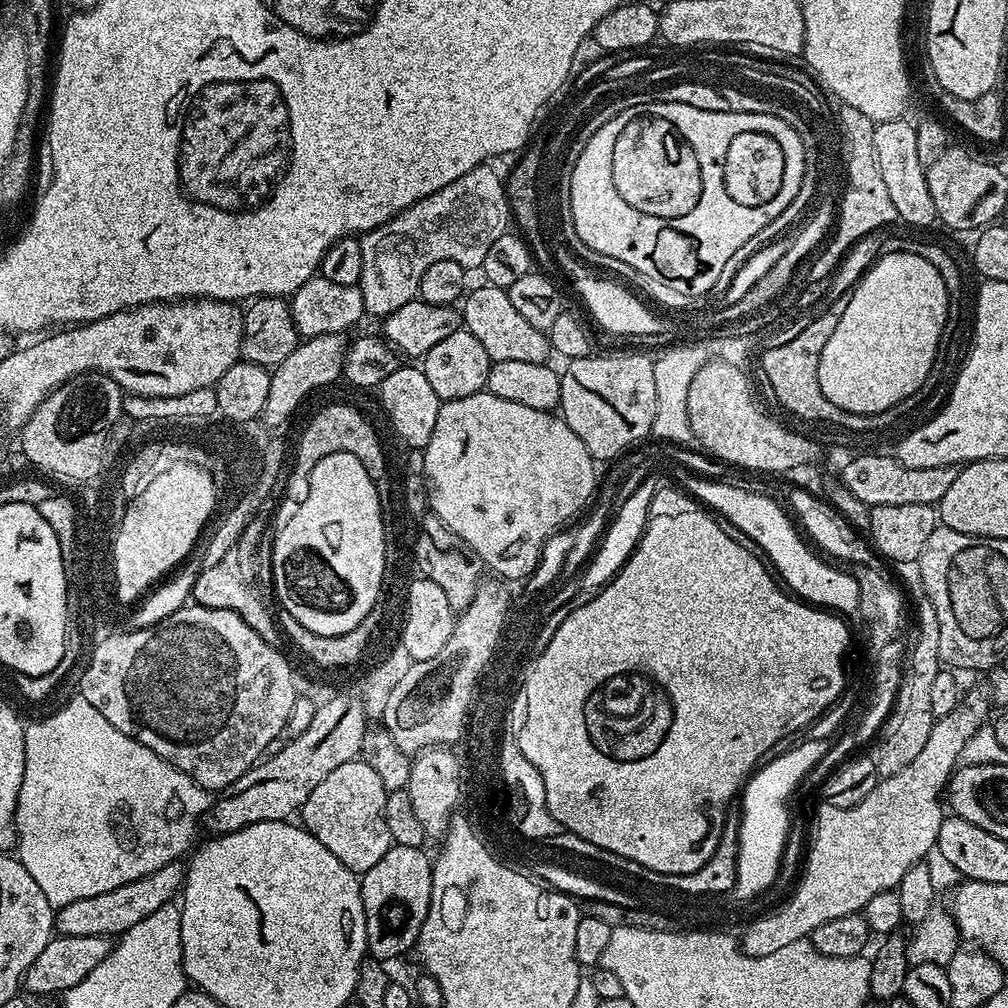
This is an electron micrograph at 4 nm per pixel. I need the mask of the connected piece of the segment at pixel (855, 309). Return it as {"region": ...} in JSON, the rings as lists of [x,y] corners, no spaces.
{"region":[[[910,252],[881,255],[852,288],[847,303],[836,317],[830,342],[822,346],[822,358],[818,358],[818,386],[822,386],[822,394],[826,394],[834,406],[863,416],[900,406],[927,382],[944,336],[948,313],[946,285],[926,258]]]}

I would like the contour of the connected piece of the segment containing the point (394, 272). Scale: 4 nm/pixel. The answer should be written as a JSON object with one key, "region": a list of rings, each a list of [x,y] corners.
{"region":[[[487,163],[480,164],[441,190],[400,211],[382,226],[361,235],[359,241],[362,246],[363,266],[359,287],[367,315],[385,318],[415,299],[419,293],[422,275],[434,262],[454,261],[466,270],[479,269],[483,265],[491,243],[509,229],[512,220],[505,181],[492,167],[494,166]]]}

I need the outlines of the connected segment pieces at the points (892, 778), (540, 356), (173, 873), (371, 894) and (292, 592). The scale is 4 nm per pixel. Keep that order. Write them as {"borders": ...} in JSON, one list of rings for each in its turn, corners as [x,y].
{"borders":[[[[965,691],[960,697],[958,706],[954,706],[954,710],[950,714],[939,717],[936,723],[932,725],[930,730],[930,738],[926,738],[926,746],[922,746],[922,750],[918,753],[918,758],[914,758],[914,762],[910,762],[910,766],[906,766],[902,770],[898,770],[898,774],[890,774],[883,778],[877,779],[874,790],[870,790],[870,794],[866,794],[866,798],[862,798],[862,802],[858,802],[849,808],[842,806],[834,806],[827,802],[821,803],[821,808],[816,812],[816,833],[812,836],[812,849],[808,852],[808,861],[804,864],[804,877],[800,880],[800,885],[796,888],[796,893],[793,894],[792,900],[788,900],[785,904],[781,903],[776,906],[776,916],[772,920],[772,924],[776,930],[786,930],[786,935],[794,942],[811,937],[814,930],[818,930],[818,926],[822,926],[822,922],[830,922],[834,918],[844,918],[846,914],[854,914],[855,912],[863,913],[866,902],[870,902],[870,898],[874,898],[874,894],[882,894],[899,889],[902,882],[902,874],[906,874],[906,870],[910,870],[910,866],[921,863],[927,857],[928,851],[936,846],[938,838],[938,830],[942,826],[946,815],[946,804],[942,797],[945,795],[948,782],[958,765],[961,763],[960,755],[965,755],[967,740],[989,719],[990,711],[988,712],[989,697],[983,691],[968,692]]],[[[487,282],[481,285],[481,288],[476,288],[473,292],[471,289],[463,297],[462,324],[470,334],[474,334],[474,338],[478,338],[478,342],[482,342],[489,358],[494,362],[549,363],[550,345],[547,335],[541,329],[530,326],[530,322],[518,314],[514,302],[510,302],[507,288],[499,288]]],[[[179,859],[172,860],[170,863],[162,866],[161,869],[154,870],[150,875],[138,878],[137,881],[127,882],[124,886],[119,886],[117,889],[109,890],[104,894],[97,894],[94,897],[78,898],[76,902],[70,902],[69,905],[55,909],[55,931],[62,936],[106,936],[118,938],[123,932],[130,930],[130,926],[142,922],[142,918],[146,918],[146,914],[154,914],[154,910],[173,903],[181,895],[185,883],[185,865]]],[[[393,844],[370,866],[368,872],[359,877],[362,906],[366,914],[366,930],[368,931],[368,952],[373,961],[387,962],[399,956],[411,953],[416,947],[416,939],[422,930],[422,922],[426,922],[426,914],[430,910],[430,894],[432,893],[432,860],[424,848]]],[[[326,454],[314,466],[309,476],[309,490],[306,500],[291,509],[292,517],[276,532],[276,541],[272,544],[272,584],[276,587],[276,596],[280,599],[279,607],[294,616],[307,630],[312,630],[316,635],[342,635],[354,630],[359,623],[369,614],[375,600],[379,598],[379,590],[383,584],[384,568],[384,540],[383,516],[379,508],[378,490],[370,480],[370,474],[354,454]]]]}

